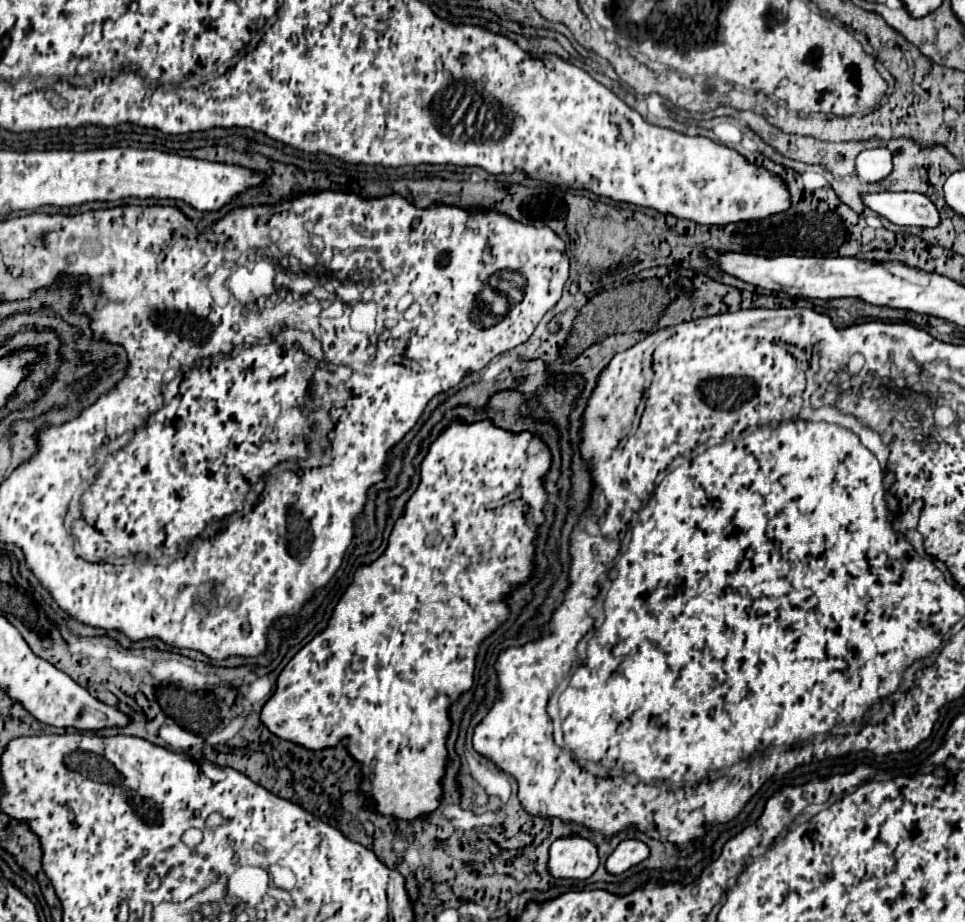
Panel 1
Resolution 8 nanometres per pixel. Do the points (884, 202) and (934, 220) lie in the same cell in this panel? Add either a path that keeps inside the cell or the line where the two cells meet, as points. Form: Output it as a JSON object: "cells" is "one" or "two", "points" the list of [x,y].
{"cells":"one","points":[[913,217]]}

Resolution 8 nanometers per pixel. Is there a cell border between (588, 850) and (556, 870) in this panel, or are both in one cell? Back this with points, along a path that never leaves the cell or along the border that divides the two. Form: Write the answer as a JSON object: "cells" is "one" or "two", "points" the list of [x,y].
{"cells":"one","points":[[569,853]]}

